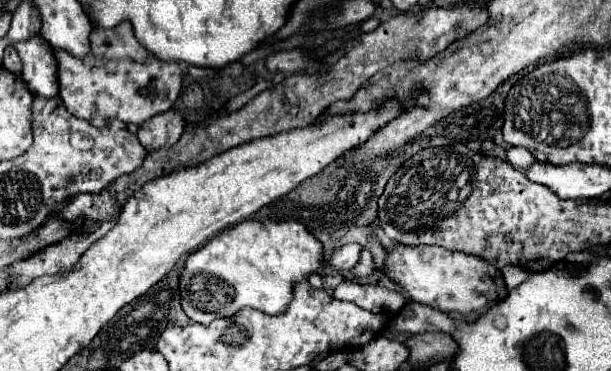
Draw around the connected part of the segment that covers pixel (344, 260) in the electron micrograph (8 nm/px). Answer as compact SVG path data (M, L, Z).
M346 244L342 248L338 248L332 258L328 260L338 272L340 270L350 270L356 266L358 258L360 258L360 252L362 252L362 246L360 244Z

